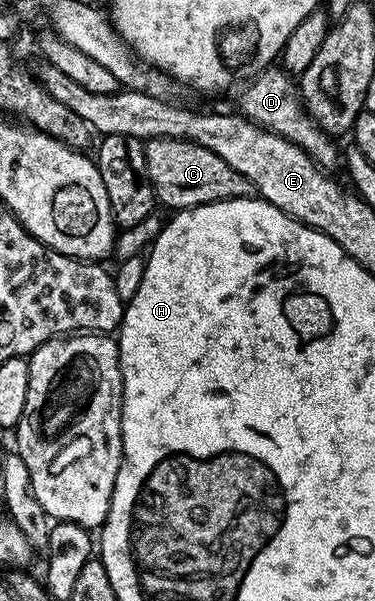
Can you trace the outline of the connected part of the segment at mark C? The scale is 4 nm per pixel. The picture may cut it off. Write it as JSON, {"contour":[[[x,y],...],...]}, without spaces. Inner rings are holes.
{"contour":[[[151,139],[146,143],[146,168],[150,184],[154,187],[154,198],[170,209],[199,207],[225,199],[244,199],[255,194],[254,186],[228,161],[216,157],[212,149],[196,145],[183,139]]]}

